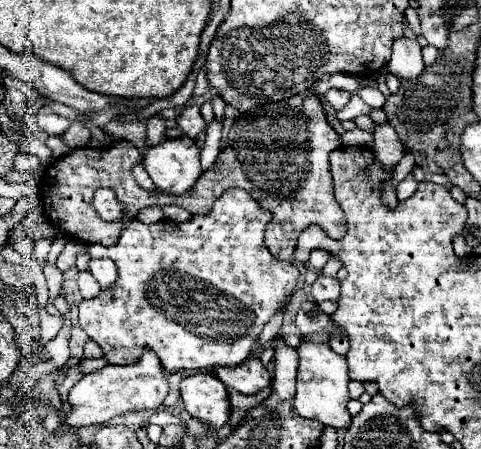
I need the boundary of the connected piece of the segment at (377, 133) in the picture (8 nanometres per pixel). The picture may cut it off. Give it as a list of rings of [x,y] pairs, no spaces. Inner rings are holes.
[[[375,124],[373,130],[373,154],[381,160],[385,170],[393,170],[399,160],[403,158],[403,146],[397,138],[397,132],[393,130],[391,124]]]

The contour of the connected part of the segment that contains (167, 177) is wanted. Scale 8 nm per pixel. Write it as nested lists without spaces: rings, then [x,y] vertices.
[[[189,136],[163,140],[147,150],[143,168],[159,190],[169,194],[185,194],[201,176],[199,148]]]

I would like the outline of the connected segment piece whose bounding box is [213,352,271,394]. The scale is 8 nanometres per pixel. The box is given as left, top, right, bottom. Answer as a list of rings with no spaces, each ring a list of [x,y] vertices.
[[[253,352],[247,360],[235,366],[217,366],[213,374],[227,386],[241,394],[255,394],[271,384],[267,368],[261,364],[259,354]]]

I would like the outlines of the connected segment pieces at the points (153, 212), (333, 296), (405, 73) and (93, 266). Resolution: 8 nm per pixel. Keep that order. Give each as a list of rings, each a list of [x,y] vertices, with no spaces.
[[[151,206],[151,208],[143,208],[137,214],[137,220],[141,220],[143,224],[155,224],[159,220],[163,220],[163,210],[159,206]]]
[[[319,276],[313,286],[311,286],[311,296],[315,302],[323,302],[323,300],[339,300],[339,280],[331,278],[331,276]]]
[[[397,38],[393,40],[393,56],[389,62],[389,72],[399,78],[417,78],[423,72],[425,64],[421,58],[421,46],[417,40]]]
[[[95,258],[89,262],[89,272],[101,284],[101,288],[109,288],[117,280],[117,268],[107,258]]]

